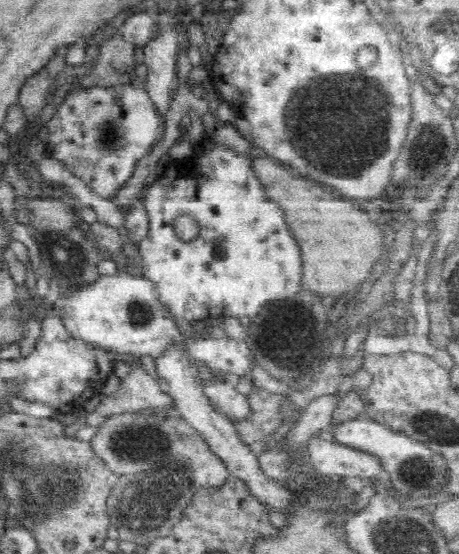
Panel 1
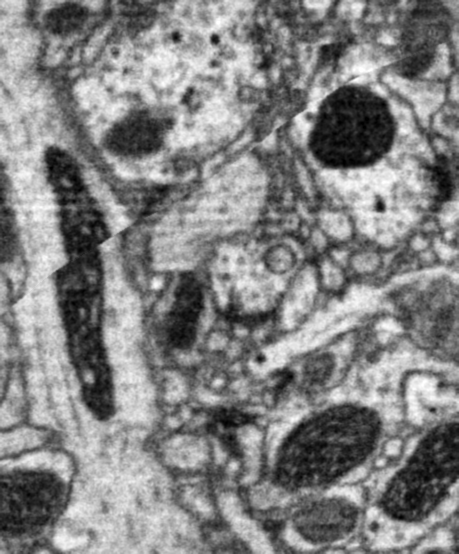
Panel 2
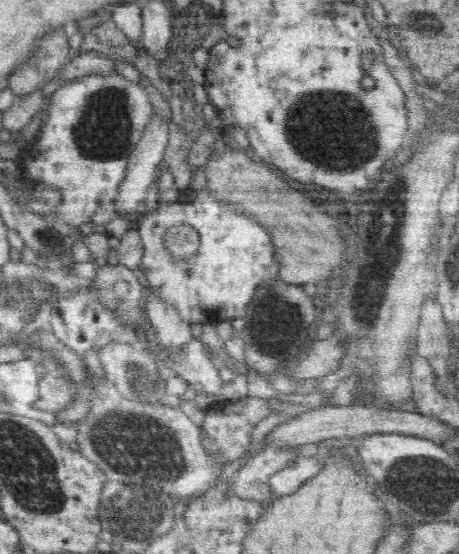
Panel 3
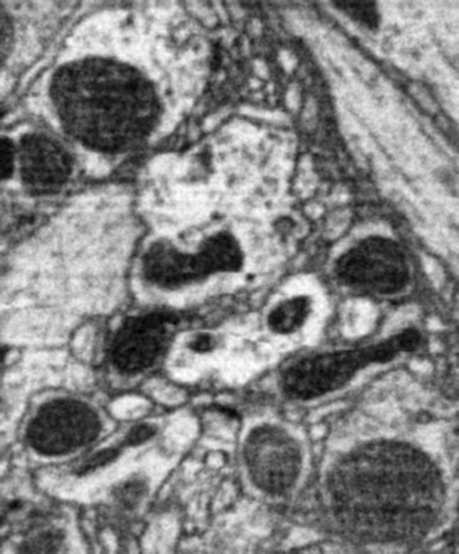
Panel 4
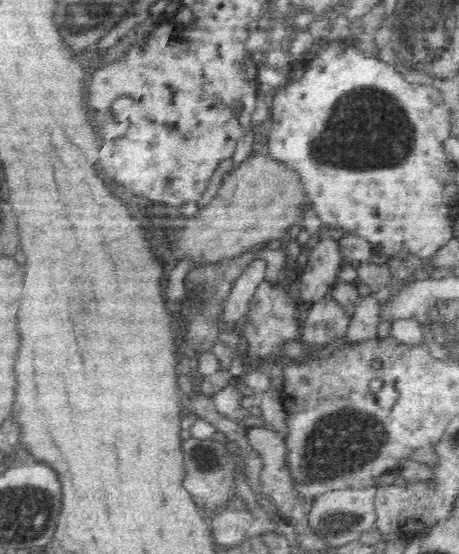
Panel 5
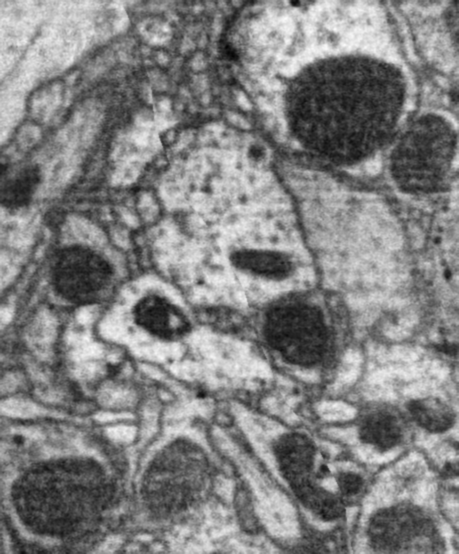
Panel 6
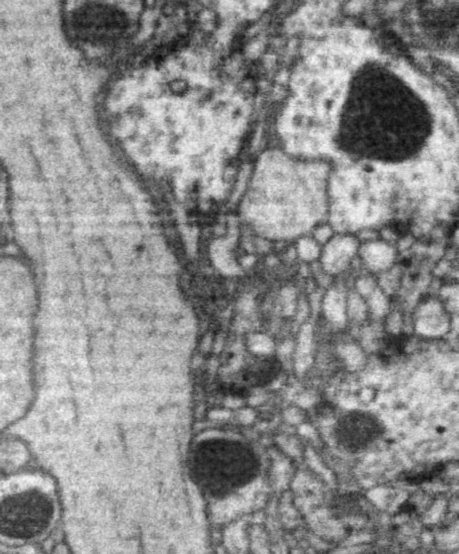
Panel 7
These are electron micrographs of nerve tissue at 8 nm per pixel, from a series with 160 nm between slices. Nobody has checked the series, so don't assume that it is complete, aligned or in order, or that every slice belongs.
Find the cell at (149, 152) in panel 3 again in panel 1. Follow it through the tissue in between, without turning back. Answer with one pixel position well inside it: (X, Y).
(161, 53)

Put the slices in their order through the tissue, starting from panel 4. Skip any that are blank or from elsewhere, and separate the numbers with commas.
4, 6, 1, 3, 2, 5, 7

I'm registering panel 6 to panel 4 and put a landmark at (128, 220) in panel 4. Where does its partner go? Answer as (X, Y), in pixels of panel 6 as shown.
(334, 213)

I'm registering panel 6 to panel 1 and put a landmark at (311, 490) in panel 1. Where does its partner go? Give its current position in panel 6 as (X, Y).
(314, 497)

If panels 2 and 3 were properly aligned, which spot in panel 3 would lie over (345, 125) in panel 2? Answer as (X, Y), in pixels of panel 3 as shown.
(106, 121)

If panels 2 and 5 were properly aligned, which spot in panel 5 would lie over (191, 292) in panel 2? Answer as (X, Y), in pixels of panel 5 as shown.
(194, 296)

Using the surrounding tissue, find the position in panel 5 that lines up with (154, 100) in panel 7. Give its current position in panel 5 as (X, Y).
(150, 108)

